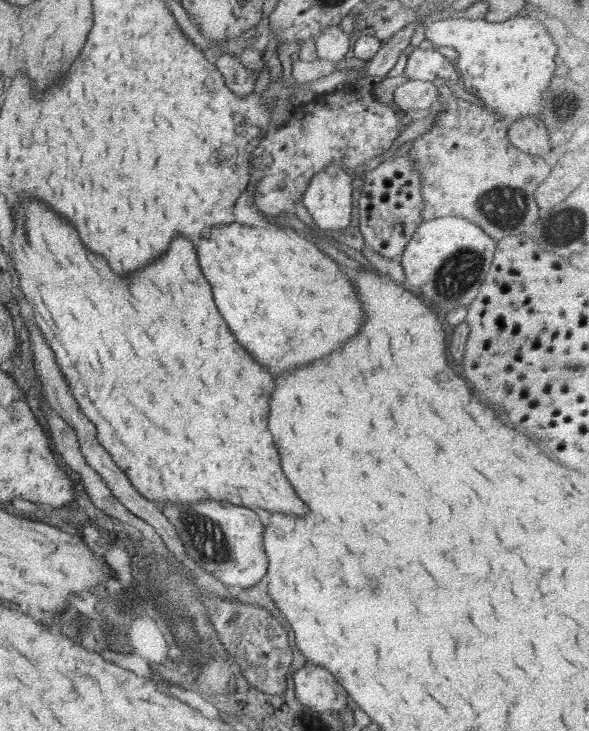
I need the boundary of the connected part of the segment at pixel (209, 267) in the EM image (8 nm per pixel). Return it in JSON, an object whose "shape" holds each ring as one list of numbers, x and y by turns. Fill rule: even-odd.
{"shape":[[236,221,216,226,198,240,196,254,200,268,212,286,214,302,234,336,260,364,276,374,330,354,352,338,362,324,362,306,348,272,338,268,338,263,318,249,313,240,285,224,279,224,277,230,250,227]]}

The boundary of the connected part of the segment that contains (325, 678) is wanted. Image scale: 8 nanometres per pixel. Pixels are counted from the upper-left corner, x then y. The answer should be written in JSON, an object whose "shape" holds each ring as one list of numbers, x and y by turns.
{"shape":[[307,662,294,675,296,698,312,715,328,715,342,712,348,704,347,690,335,676,322,668]]}

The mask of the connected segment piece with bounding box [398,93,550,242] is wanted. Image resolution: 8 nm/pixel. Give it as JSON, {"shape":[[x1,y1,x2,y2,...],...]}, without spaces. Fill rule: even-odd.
{"shape":[[445,93,444,98,438,101,438,110,431,110,430,126,424,126,424,134,412,138,408,141,408,146,402,144,398,146,400,150,404,150,404,154,409,154,415,159,416,170,420,170,423,178,421,183,422,197,425,198,423,202,425,207,422,211,424,221,448,215,458,216,476,223,496,242,508,235,524,233,529,226,536,224,536,220,543,215,543,212,538,210,532,194,540,186,540,182,550,174,550,166,546,164,546,160,538,156,528,156,518,148,514,148,507,138,507,130,507,122,497,120,484,107,456,97,454,93],[516,194,520,194,520,198,526,198,526,202,516,202]]}

